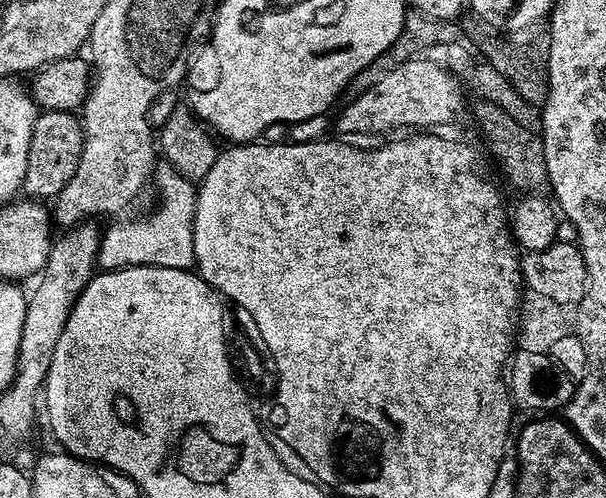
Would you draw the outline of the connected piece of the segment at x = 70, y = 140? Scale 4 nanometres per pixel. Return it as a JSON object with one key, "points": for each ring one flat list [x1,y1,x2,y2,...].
{"points":[[49,110,38,114,27,153,27,172,22,192,34,200,56,198,59,191,74,177,84,142,84,126,76,114]]}

